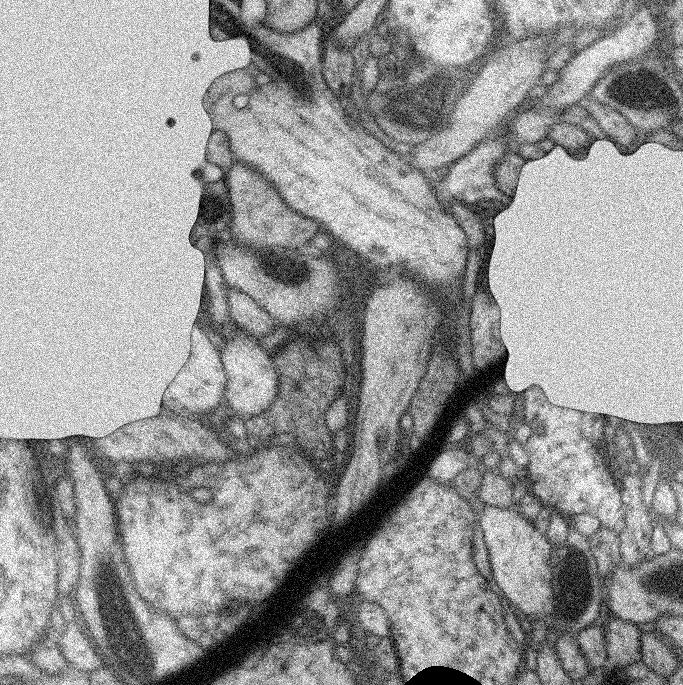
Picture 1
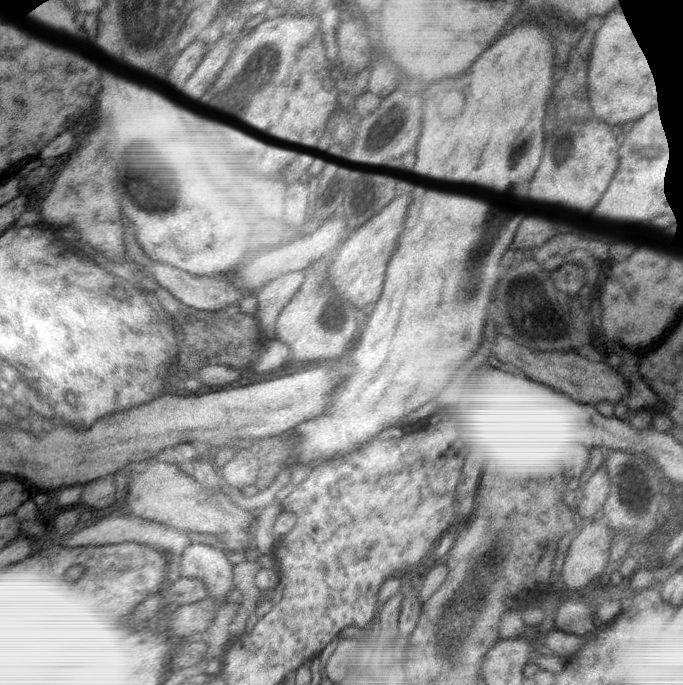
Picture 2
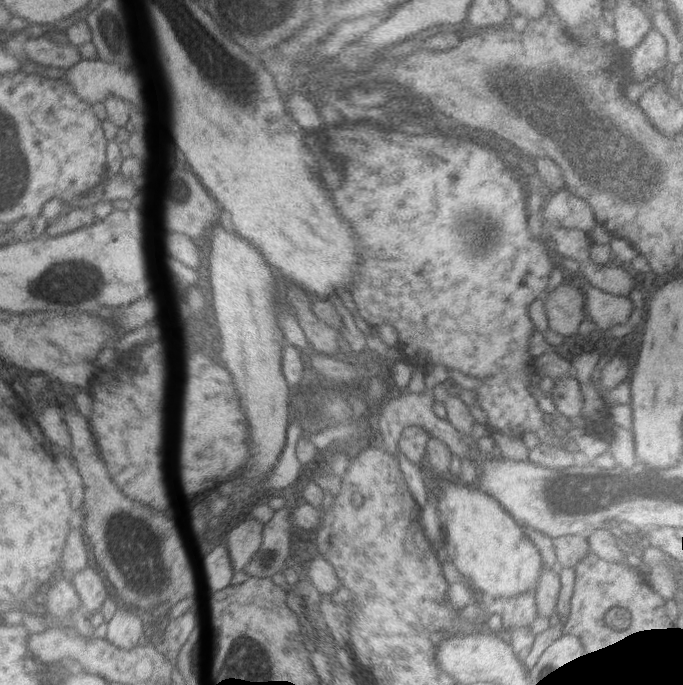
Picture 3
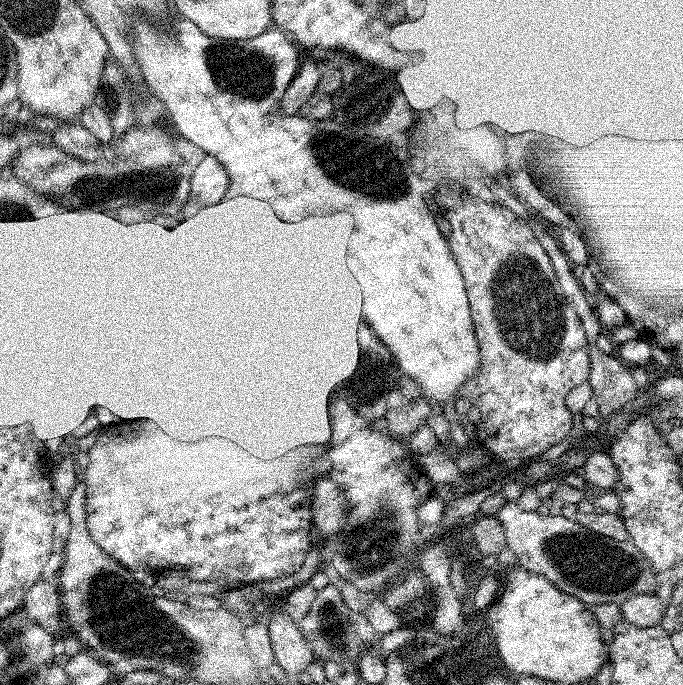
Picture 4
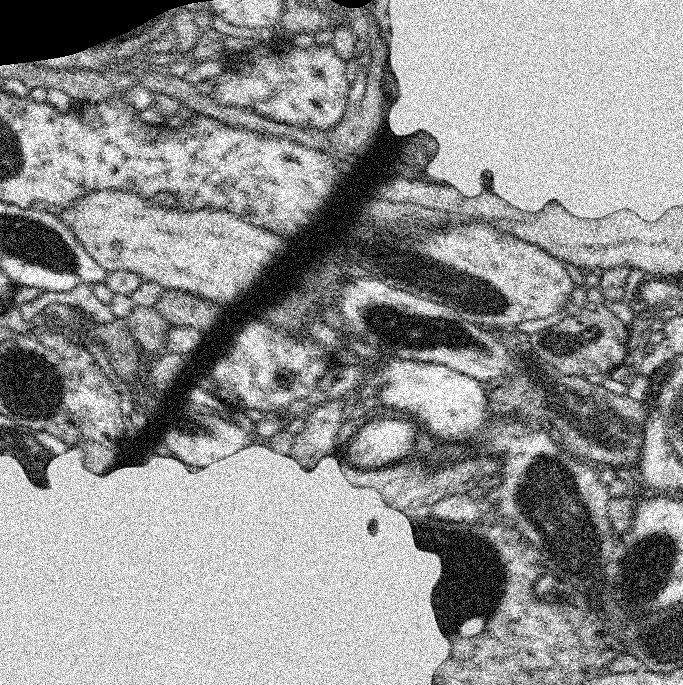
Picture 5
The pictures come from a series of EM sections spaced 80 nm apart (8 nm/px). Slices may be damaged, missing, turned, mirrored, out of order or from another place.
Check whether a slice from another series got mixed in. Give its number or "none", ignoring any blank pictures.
5

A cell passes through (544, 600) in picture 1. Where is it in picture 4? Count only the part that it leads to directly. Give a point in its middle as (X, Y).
(548, 633)

